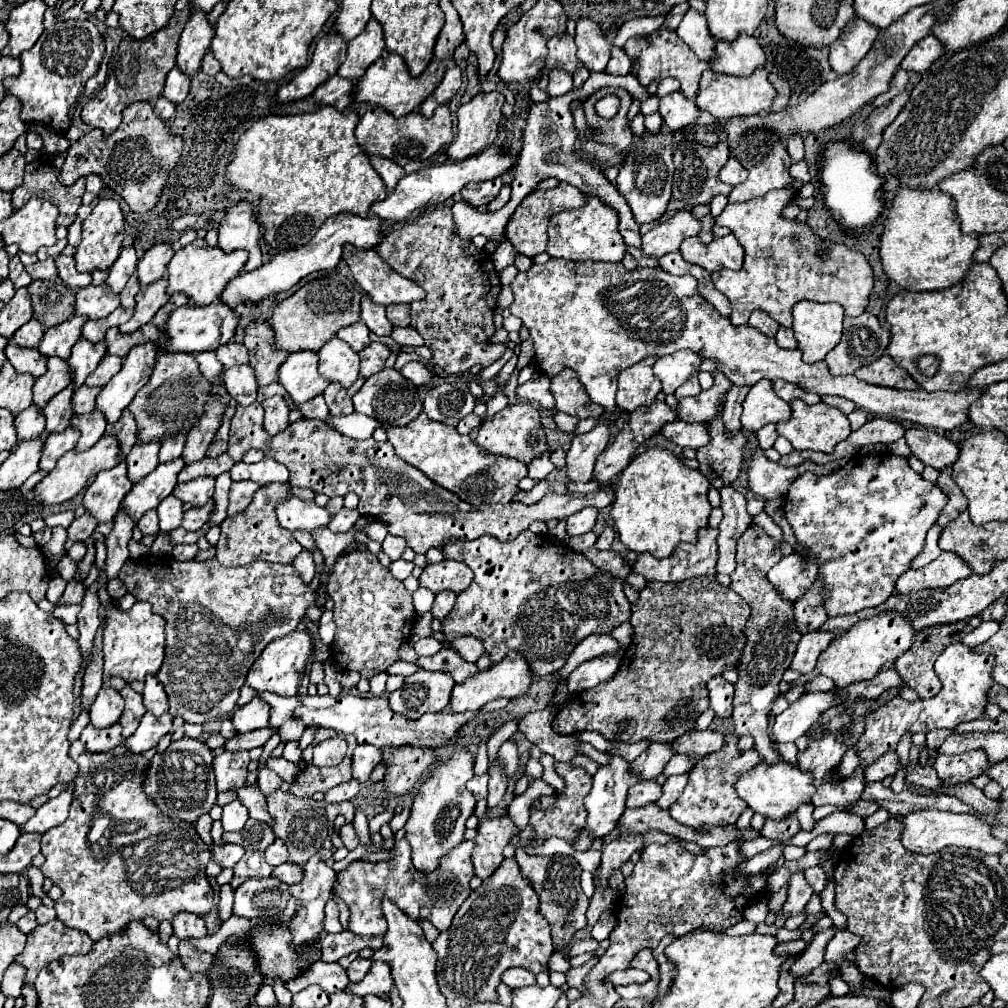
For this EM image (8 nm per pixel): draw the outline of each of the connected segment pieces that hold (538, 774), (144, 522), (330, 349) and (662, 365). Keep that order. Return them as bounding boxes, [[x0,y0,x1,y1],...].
[[522,758,542,778],[138,510,158,534],[318,338,360,386],[654,350,702,394]]

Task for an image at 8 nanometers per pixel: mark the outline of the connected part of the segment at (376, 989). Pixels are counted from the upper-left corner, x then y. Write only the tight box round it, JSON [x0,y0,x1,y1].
[350,960,392,996]

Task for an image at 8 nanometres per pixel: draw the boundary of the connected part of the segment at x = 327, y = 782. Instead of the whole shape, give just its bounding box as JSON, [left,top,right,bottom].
[290,728,357,798]

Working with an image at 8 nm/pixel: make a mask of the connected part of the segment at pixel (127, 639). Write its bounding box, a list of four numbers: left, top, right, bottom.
[104,602,164,684]

